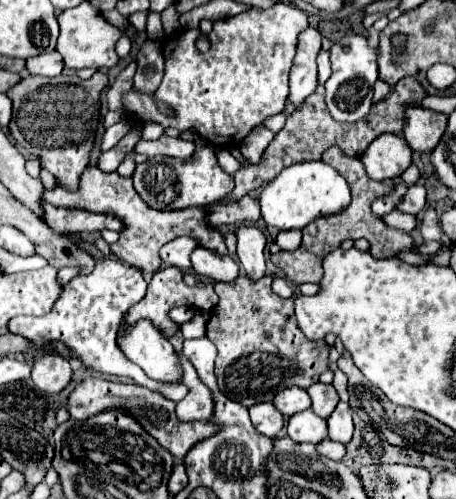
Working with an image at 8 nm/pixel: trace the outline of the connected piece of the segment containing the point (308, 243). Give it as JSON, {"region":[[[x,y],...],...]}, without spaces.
{"region":[[[338,146],[328,148],[322,154],[322,160],[326,164],[330,164],[334,170],[338,170],[346,178],[346,182],[352,188],[352,204],[348,206],[348,210],[344,210],[344,214],[336,214],[336,216],[328,216],[328,218],[318,218],[316,222],[312,222],[312,226],[304,228],[304,240],[302,240],[298,250],[292,250],[292,252],[280,250],[278,254],[272,254],[272,262],[286,274],[286,278],[290,278],[294,284],[304,284],[304,282],[316,282],[318,284],[320,278],[322,278],[322,258],[328,252],[336,250],[342,244],[342,240],[346,240],[346,238],[350,238],[350,240],[366,238],[370,242],[370,252],[376,254],[376,258],[378,256],[380,258],[394,258],[398,252],[410,252],[414,248],[412,236],[406,234],[404,230],[396,230],[396,228],[386,226],[370,210],[370,204],[376,198],[390,194],[396,184],[392,180],[382,180],[382,182],[370,180],[366,176],[366,170],[364,170],[364,164],[360,162],[360,158],[344,156]]]}

